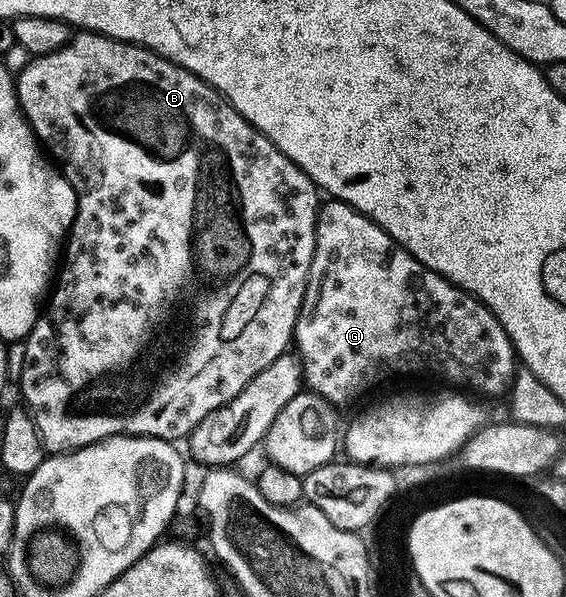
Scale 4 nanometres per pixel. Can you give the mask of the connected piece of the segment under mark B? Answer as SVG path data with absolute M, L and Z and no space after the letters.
M79 30L72 35L71 41L63 48L58 48L53 54L28 59L26 62L28 64L20 72L17 72L19 107L23 109L23 114L26 116L28 124L31 125L31 129L35 131L40 145L58 161L61 165L63 177L73 186L75 191L75 221L71 223L71 231L67 233L65 255L62 257L57 279L49 292L51 309L48 312L46 309L45 316L51 319L51 332L49 329L43 328L43 326L37 326L28 334L23 344L23 371L18 373L17 376L19 388L23 391L24 402L22 401L22 403L25 405L26 411L30 412L35 420L39 437L43 439L44 449L51 454L72 452L75 448L84 448L90 444L96 444L110 436L156 436L162 440L172 442L179 442L179 439L182 441L191 435L191 432L206 415L235 398L237 394L240 394L241 390L245 389L251 379L256 378L257 374L261 373L261 370L265 370L278 356L288 351L295 335L295 323L297 322L297 314L301 310L301 302L309 278L309 266L313 262L315 223L319 217L321 207L321 199L319 200L319 196L321 197L320 189L316 188L314 182L292 160L285 158L285 154L281 154L281 150L277 150L277 146L273 146L273 142L269 142L269 138L265 138L265 134L257 131L216 88L209 86L189 70L169 62L164 56L158 56L156 52L142 48L140 44L130 44L124 40L115 40L111 36L102 36L96 32Z

